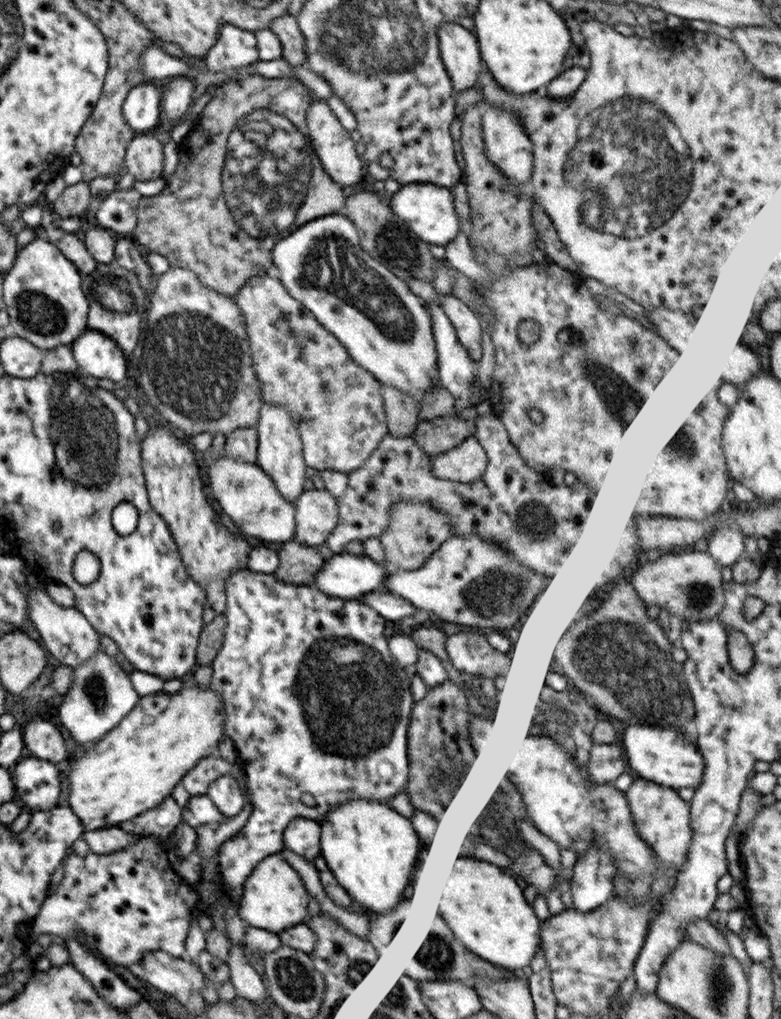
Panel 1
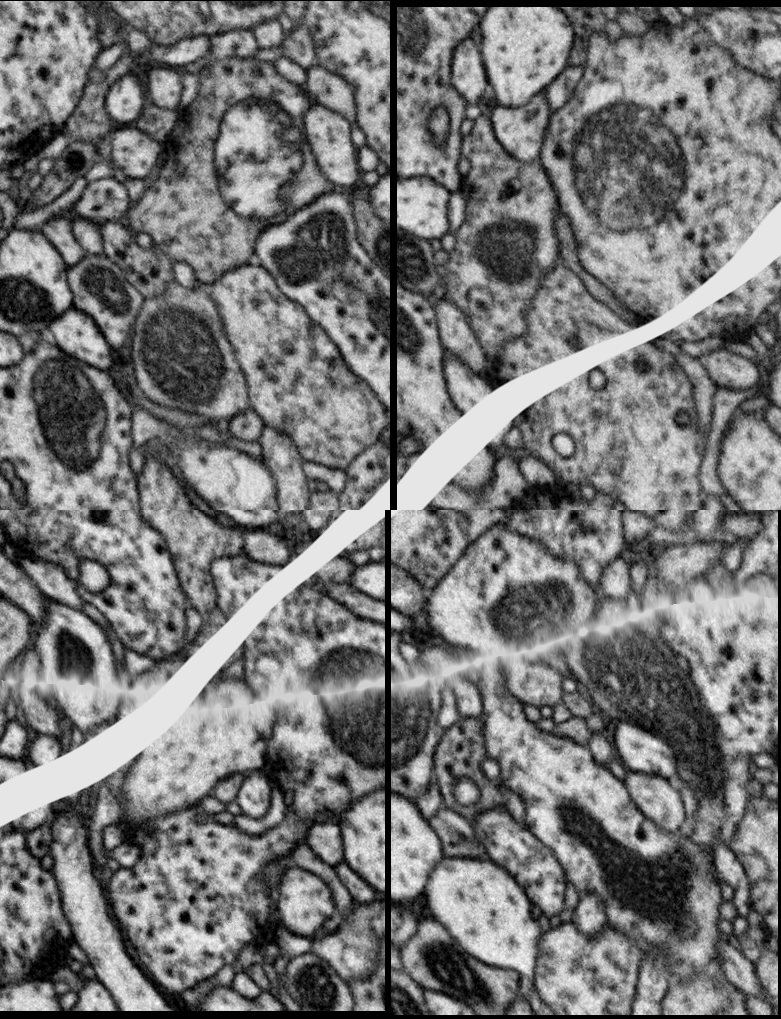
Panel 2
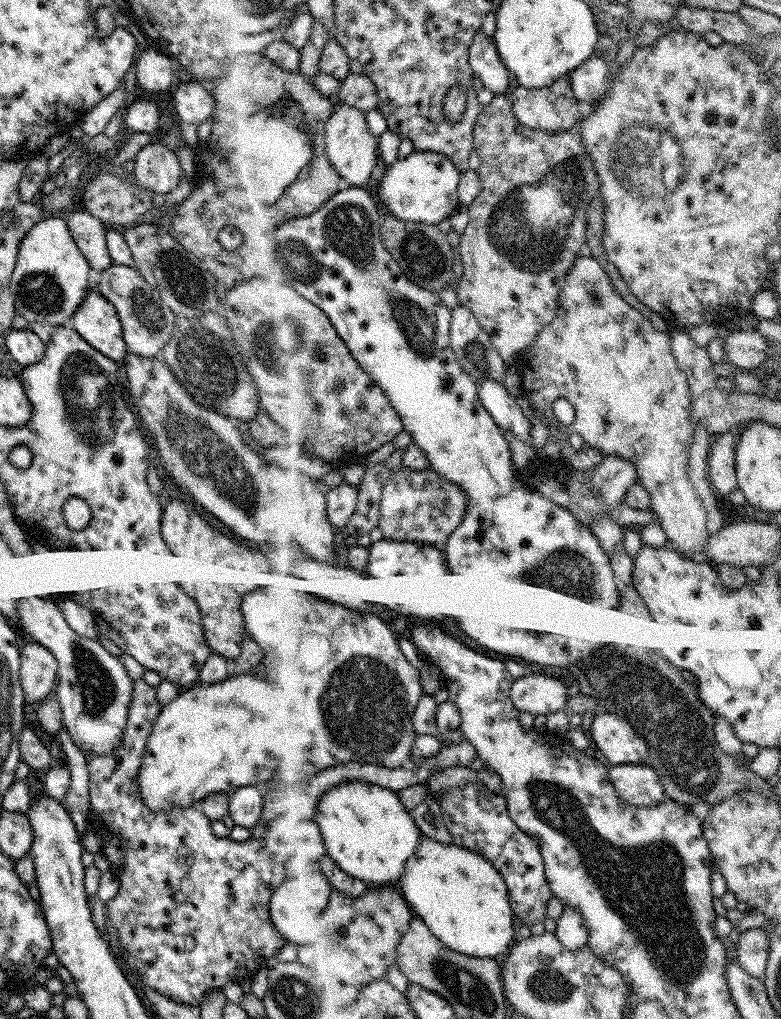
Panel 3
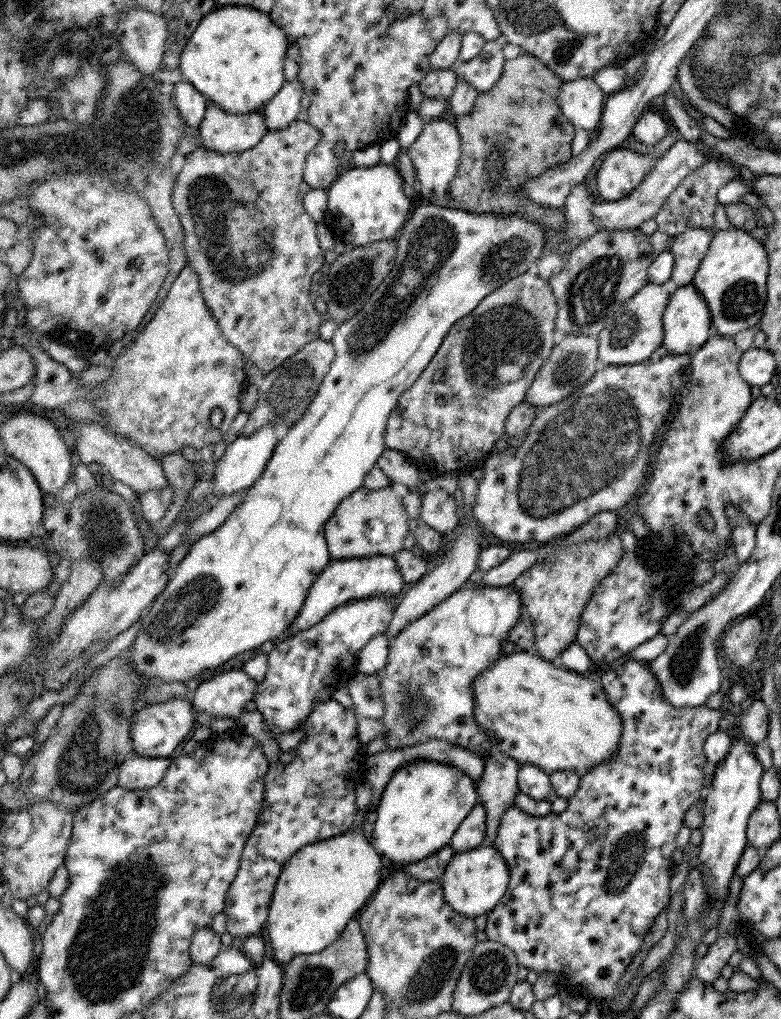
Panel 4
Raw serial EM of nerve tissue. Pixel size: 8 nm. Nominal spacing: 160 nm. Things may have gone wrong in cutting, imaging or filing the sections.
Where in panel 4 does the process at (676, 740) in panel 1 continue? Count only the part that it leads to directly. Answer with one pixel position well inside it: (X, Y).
(161, 729)

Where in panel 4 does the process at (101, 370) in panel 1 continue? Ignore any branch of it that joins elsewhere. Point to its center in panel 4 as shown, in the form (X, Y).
(686, 321)

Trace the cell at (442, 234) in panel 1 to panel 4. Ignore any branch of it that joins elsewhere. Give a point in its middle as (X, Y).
(368, 205)

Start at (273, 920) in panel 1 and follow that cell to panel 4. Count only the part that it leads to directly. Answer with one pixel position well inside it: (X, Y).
(474, 882)

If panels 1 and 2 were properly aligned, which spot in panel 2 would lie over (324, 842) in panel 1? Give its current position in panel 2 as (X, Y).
(350, 853)

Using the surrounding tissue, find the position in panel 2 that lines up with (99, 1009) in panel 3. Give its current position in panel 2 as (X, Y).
(111, 991)

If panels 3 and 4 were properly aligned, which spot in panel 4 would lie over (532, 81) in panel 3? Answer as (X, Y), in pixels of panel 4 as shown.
(249, 106)

